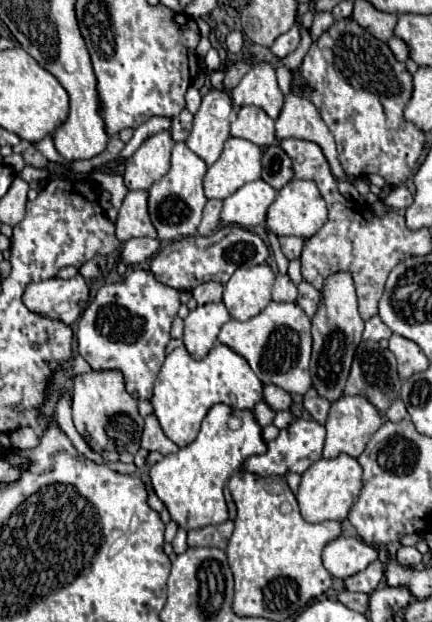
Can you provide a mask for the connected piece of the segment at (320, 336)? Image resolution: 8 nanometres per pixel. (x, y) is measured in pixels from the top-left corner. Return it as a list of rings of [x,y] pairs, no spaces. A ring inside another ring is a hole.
[[[337,271],[325,277],[321,289],[321,301],[317,313],[311,319],[311,325],[313,325],[313,357],[311,357],[313,387],[317,387],[319,395],[325,395],[325,399],[335,401],[343,395],[343,387],[353,361],[353,351],[361,343],[361,333],[363,333],[363,319],[357,311],[355,285],[349,271]]]

